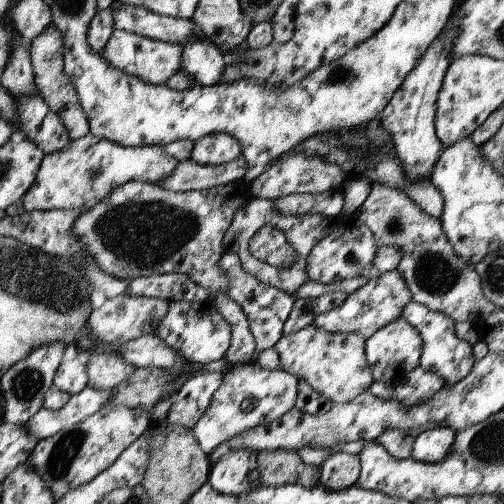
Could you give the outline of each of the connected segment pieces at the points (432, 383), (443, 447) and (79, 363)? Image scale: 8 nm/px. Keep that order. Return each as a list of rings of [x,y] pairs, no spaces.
[[[421,366],[414,368],[404,382],[395,386],[394,397],[400,400],[406,408],[422,404],[430,400],[444,386],[442,376],[434,372],[426,372]]]
[[[450,427],[426,430],[414,438],[411,458],[428,464],[436,464],[446,458],[446,454],[450,452],[454,444],[454,438],[456,438],[456,431]]]
[[[68,347],[61,366],[57,368],[53,386],[70,395],[78,394],[81,390],[84,390],[88,385],[85,363],[85,359],[79,356],[74,347]]]

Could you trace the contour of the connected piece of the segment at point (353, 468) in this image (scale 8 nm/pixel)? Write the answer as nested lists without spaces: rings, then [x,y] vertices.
[[[346,452],[330,454],[320,466],[320,484],[331,491],[349,489],[361,478],[361,457]]]

